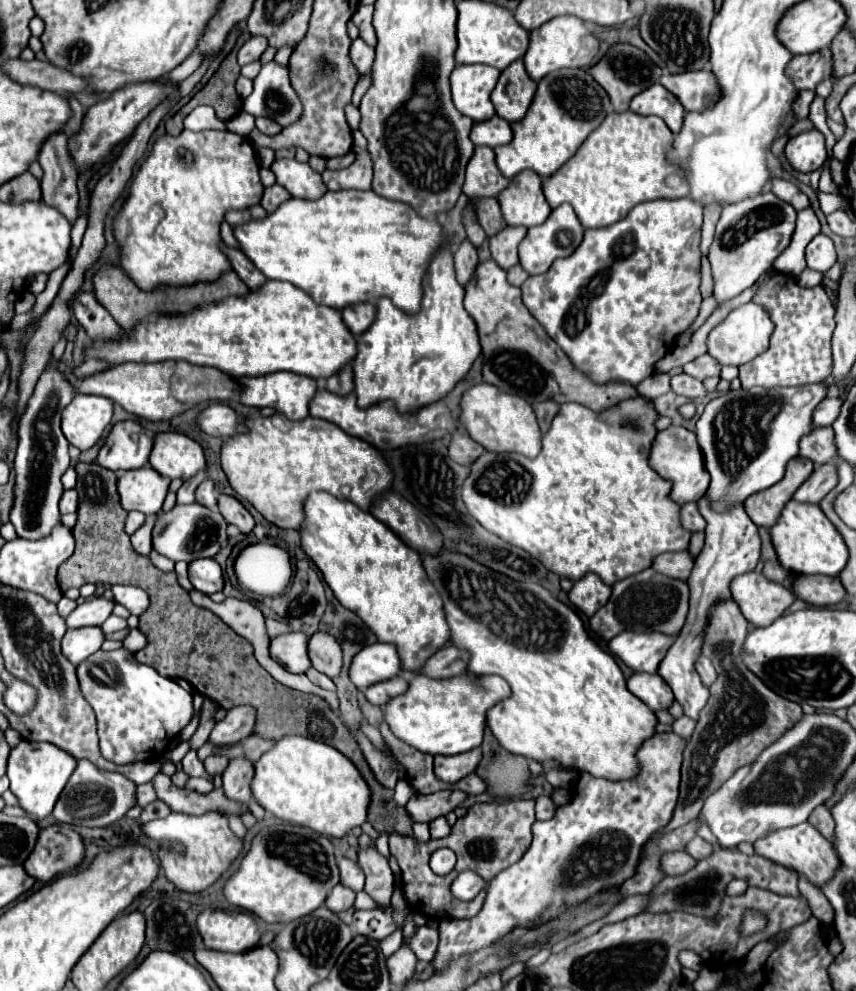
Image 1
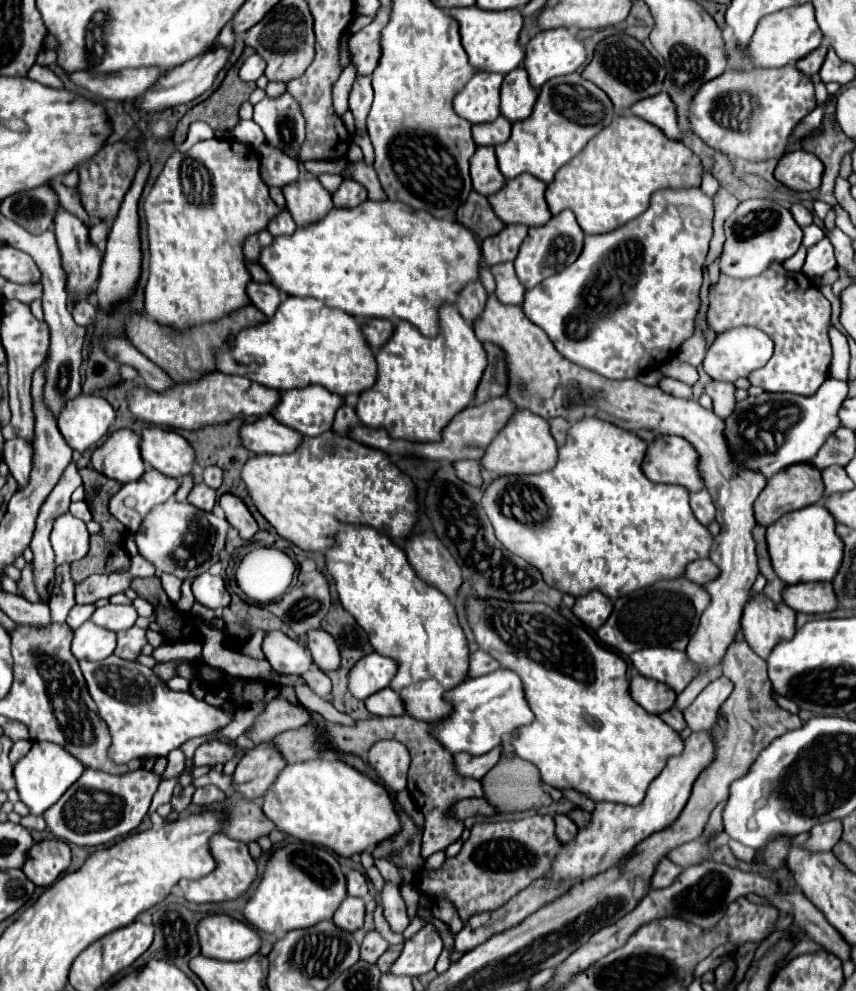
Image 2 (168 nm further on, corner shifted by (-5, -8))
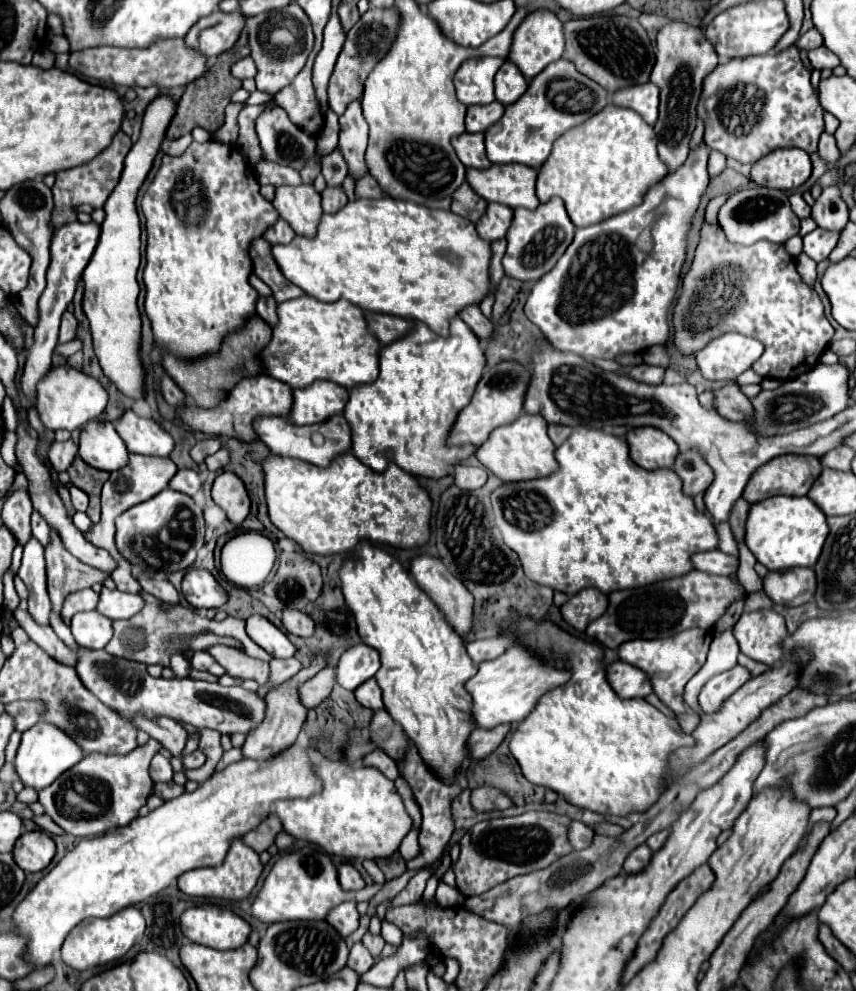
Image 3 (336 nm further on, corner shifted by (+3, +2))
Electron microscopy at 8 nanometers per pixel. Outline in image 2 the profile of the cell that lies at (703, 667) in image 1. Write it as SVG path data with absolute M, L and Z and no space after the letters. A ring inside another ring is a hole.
M720 676L712 680L700 694L698 698L684 710L684 718L688 722L688 728L692 732L704 732L710 730L716 722L718 708L724 704L724 700L732 692L732 682L726 676Z

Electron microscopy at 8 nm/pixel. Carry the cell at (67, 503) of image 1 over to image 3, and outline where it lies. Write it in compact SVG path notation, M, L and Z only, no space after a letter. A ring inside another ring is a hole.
M72 486L72 488L70 488L70 496L72 496L74 508L76 508L78 512L86 512L86 508L88 508L88 494L86 494L84 490Z

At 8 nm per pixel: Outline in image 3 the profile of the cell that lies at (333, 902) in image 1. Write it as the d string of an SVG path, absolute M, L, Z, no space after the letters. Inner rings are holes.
M344 902L340 906L336 906L330 914L328 914L328 924L336 928L336 932L340 932L344 938L348 938L356 928L358 928L358 910L354 902Z

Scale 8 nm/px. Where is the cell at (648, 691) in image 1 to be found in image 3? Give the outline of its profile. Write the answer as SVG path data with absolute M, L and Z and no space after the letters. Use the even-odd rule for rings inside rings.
M622 660L606 666L606 678L620 698L646 698L652 692L648 676L640 668Z

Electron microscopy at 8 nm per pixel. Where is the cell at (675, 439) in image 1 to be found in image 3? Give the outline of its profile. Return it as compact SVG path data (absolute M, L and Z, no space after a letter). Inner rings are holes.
M642 426L626 432L630 458L644 470L672 468L678 454L678 444L658 428Z

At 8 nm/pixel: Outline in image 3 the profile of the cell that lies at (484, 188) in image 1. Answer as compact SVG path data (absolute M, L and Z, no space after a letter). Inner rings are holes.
M464 132L456 138L452 138L452 146L458 152L458 158L466 168L490 168L492 162L486 156L484 150L484 134L470 134Z

